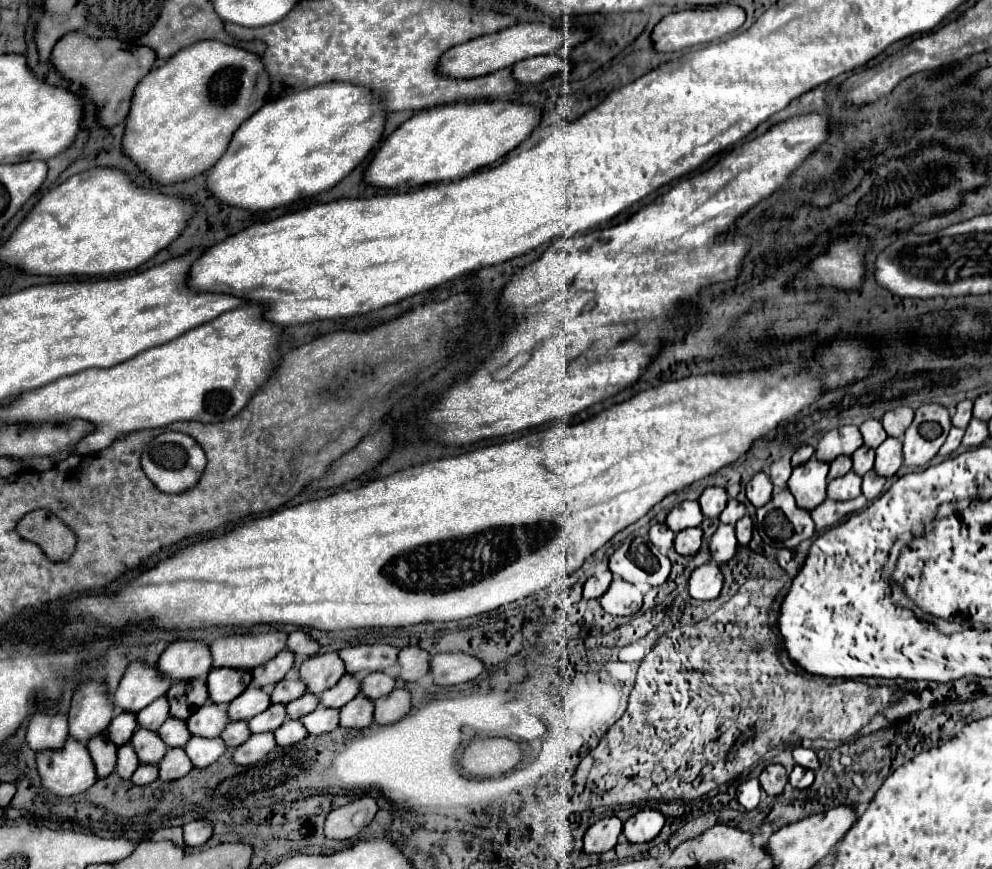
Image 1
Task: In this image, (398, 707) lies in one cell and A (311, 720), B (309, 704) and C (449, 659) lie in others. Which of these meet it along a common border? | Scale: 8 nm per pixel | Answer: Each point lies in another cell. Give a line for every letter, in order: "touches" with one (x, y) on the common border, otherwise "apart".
A: apart
B: apart
C: apart

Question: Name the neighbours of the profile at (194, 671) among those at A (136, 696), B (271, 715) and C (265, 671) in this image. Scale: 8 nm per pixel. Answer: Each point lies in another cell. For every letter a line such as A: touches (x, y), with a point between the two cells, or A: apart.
A: touches (161, 673)
B: apart
C: apart

